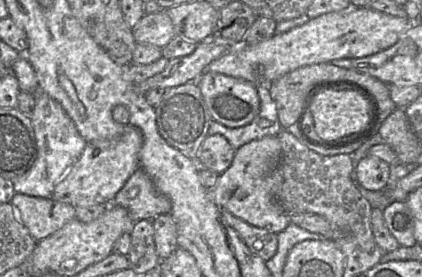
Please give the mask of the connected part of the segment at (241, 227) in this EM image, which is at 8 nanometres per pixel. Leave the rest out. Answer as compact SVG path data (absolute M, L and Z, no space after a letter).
M221 209L221 215L225 222L237 232L253 254L258 255L264 261L275 255L278 247L276 233L250 225L226 209Z

